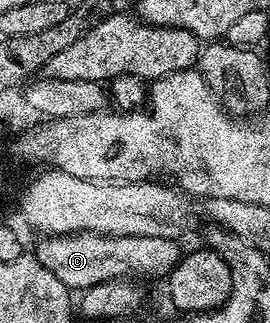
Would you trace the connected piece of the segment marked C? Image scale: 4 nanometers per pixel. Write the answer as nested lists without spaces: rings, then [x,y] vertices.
[[[83,231],[77,235],[50,235],[39,240],[41,243],[37,245],[34,250],[34,258],[42,265],[46,265],[46,269],[50,269],[50,273],[54,273],[54,277],[58,277],[58,281],[62,281],[62,285],[66,285],[69,289],[83,289],[86,287],[93,287],[99,283],[111,283],[113,281],[124,281],[129,277],[136,277],[132,275],[145,275],[148,279],[163,280],[171,273],[172,270],[178,266],[182,258],[181,244],[175,239],[167,239],[166,237],[138,237],[137,235],[99,235],[93,231]]]

